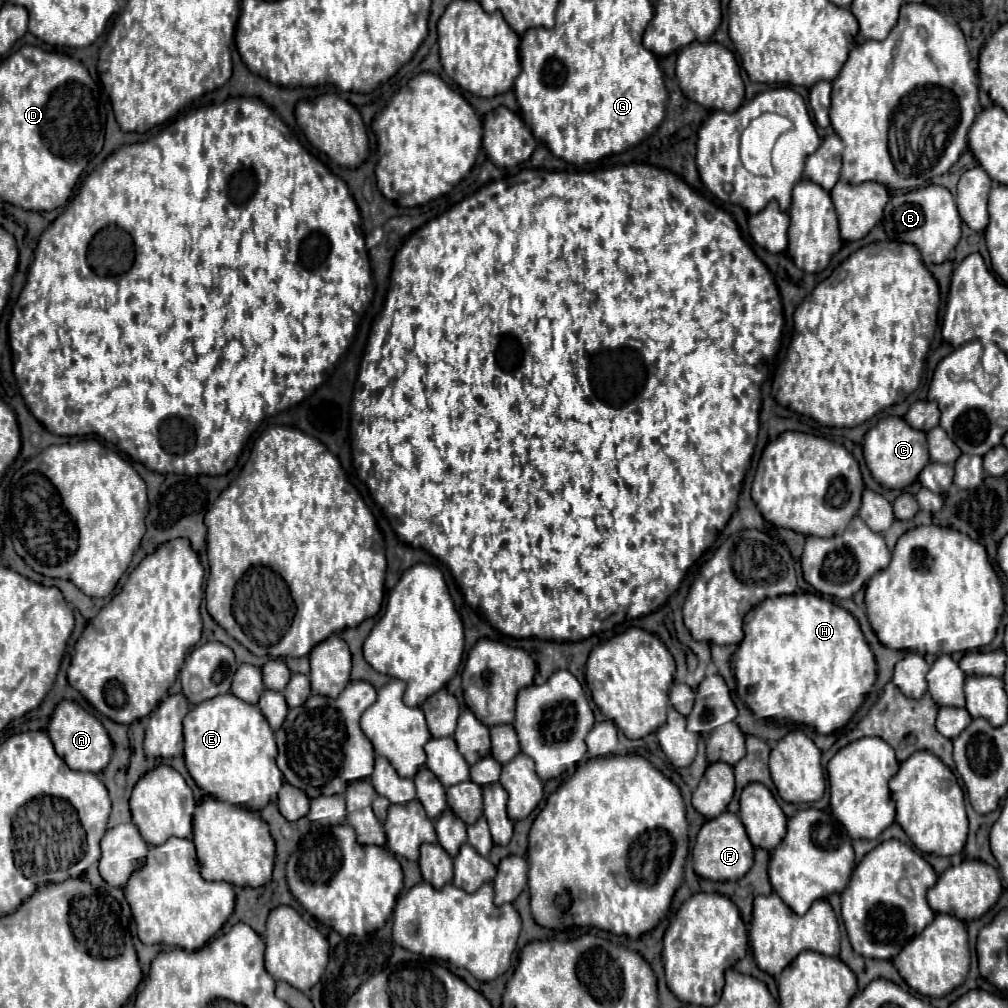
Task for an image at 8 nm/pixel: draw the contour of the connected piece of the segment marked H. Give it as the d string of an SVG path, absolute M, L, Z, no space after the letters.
M814 593L782 595L758 603L744 619L744 639L734 653L732 663L736 693L754 717L778 723L802 723L814 727L820 735L833 734L844 728L876 681L876 661L864 641L858 621L846 609Z

